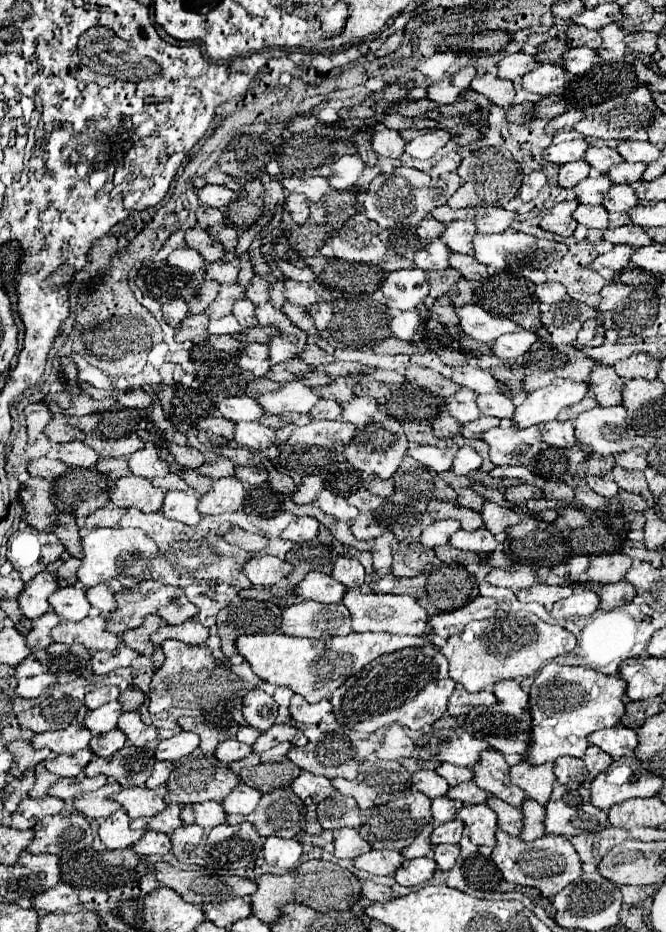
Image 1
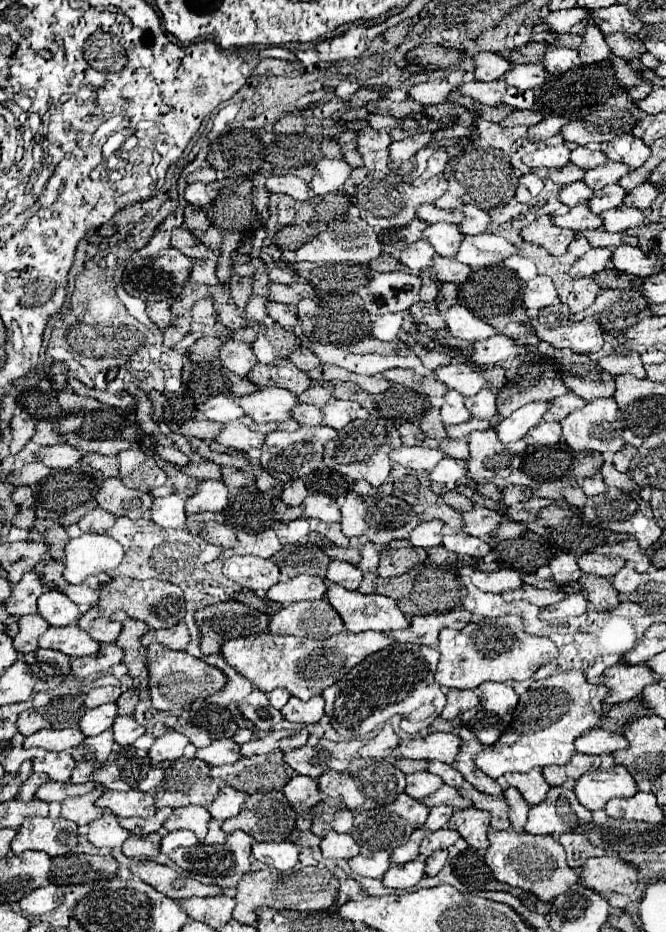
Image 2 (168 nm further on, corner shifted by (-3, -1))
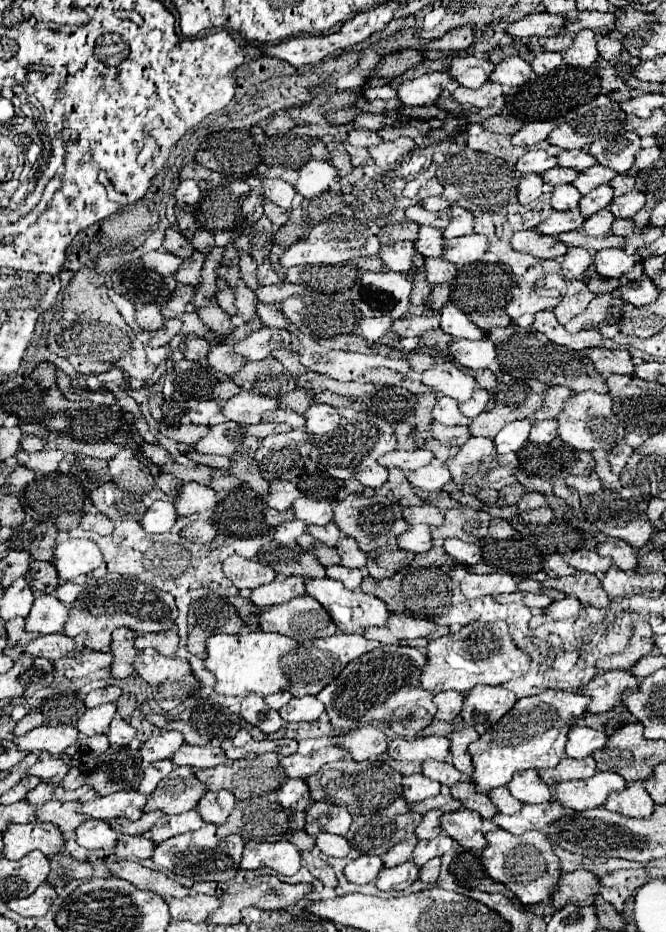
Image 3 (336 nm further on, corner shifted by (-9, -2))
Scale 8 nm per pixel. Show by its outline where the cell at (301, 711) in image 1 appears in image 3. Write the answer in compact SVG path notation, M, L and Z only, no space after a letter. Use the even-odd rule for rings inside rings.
M316 696L292 698L286 706L280 708L280 716L286 722L314 722L324 712L324 704Z

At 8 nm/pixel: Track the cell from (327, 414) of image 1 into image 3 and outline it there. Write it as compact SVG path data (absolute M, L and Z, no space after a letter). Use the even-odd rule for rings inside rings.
M274 410L266 416L266 422L284 422L284 424L292 426L292 430L304 428L304 416L292 412L292 410Z

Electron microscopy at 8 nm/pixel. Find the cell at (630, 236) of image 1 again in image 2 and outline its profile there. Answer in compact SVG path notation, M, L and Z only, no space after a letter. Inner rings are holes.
M596 229L596 231L582 231L582 233L576 233L576 237L584 235L594 247L608 247L608 249L614 249L622 243L626 245L638 245L638 237L630 237L626 233L610 233L610 231L604 231L604 229Z

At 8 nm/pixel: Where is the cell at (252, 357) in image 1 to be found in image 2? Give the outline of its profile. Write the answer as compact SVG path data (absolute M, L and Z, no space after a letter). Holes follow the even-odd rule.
M232 339L226 341L220 349L222 365L240 377L246 377L250 373L250 369L254 369L254 365L258 363L258 359L254 357L254 351L250 351L250 349L252 347L248 343L232 341Z

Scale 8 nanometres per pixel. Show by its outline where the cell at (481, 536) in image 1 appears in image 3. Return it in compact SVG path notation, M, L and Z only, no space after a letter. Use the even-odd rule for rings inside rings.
M444 540L444 552L464 566L474 566L482 560L482 550L478 544L466 544L460 540Z

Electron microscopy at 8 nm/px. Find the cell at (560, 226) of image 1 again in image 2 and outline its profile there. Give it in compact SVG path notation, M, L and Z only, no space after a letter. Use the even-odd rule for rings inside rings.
M544 215L534 223L530 223L528 227L524 227L522 237L524 241L546 247L548 253L552 255L564 255L568 245L574 241L574 231L556 227L552 221L552 215Z

